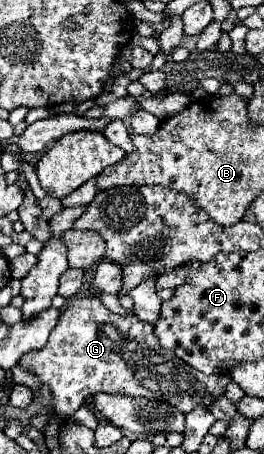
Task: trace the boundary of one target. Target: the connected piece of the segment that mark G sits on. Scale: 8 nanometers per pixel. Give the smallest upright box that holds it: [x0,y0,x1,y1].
[19,298,231,416]

